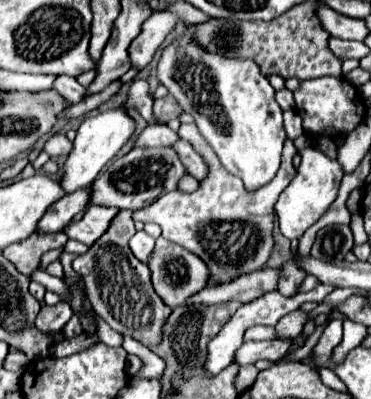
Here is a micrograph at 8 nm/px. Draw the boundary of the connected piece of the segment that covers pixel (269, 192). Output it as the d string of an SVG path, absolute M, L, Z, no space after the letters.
M194 123L180 125L178 135L180 135L180 139L186 139L200 153L200 157L204 159L204 163L208 167L208 175L200 181L200 187L194 193L182 193L176 189L176 191L164 193L148 207L134 211L134 221L158 223L162 227L162 237L176 245L182 245L190 253L198 255L210 269L210 277L218 283L234 281L242 275L264 269L274 251L274 245L276 245L276 241L274 241L274 215L276 215L274 205L276 205L280 193L284 191L284 187L288 187L288 183L296 177L296 167L292 163L296 147L294 147L292 139L286 139L286 143L284 143L282 165L280 165L276 177L268 185L264 185L256 191L248 191L248 189L244 189L244 183L236 175L228 173L220 165L216 153L204 141L204 137L200 135L200 131L196 129Z

